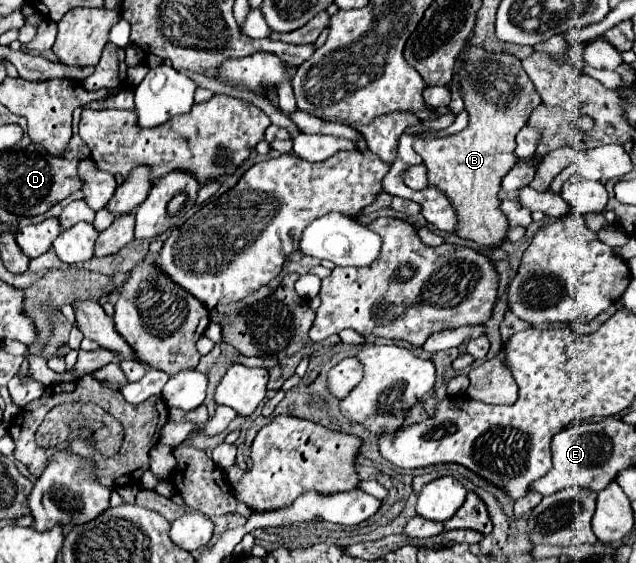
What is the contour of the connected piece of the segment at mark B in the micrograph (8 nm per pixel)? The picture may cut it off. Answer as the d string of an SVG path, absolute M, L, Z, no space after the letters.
M472 47L460 69L460 77L466 111L470 113L468 127L442 139L418 139L414 149L424 159L430 185L444 191L456 207L460 217L458 235L484 247L496 247L502 245L508 229L506 217L498 209L500 181L518 161L514 155L516 135L542 99L524 73L522 63L516 57L506 57L506 53L484 53Z

